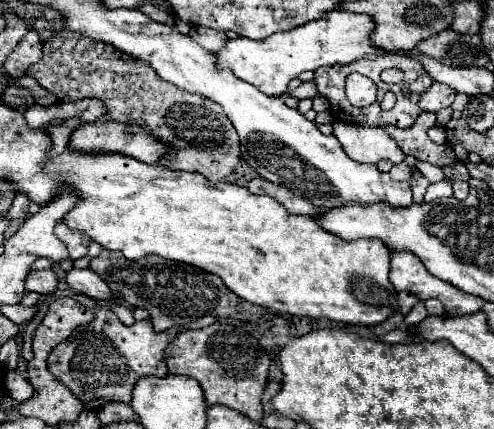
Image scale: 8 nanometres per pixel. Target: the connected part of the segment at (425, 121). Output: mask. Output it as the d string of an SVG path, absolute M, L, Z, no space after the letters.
M422 112L420 118L414 122L410 130L400 130L396 126L386 126L390 136L398 142L404 154L414 156L416 160L430 162L434 166L448 166L454 164L454 152L448 144L434 144L428 138L428 128L436 124L436 114L434 112Z

